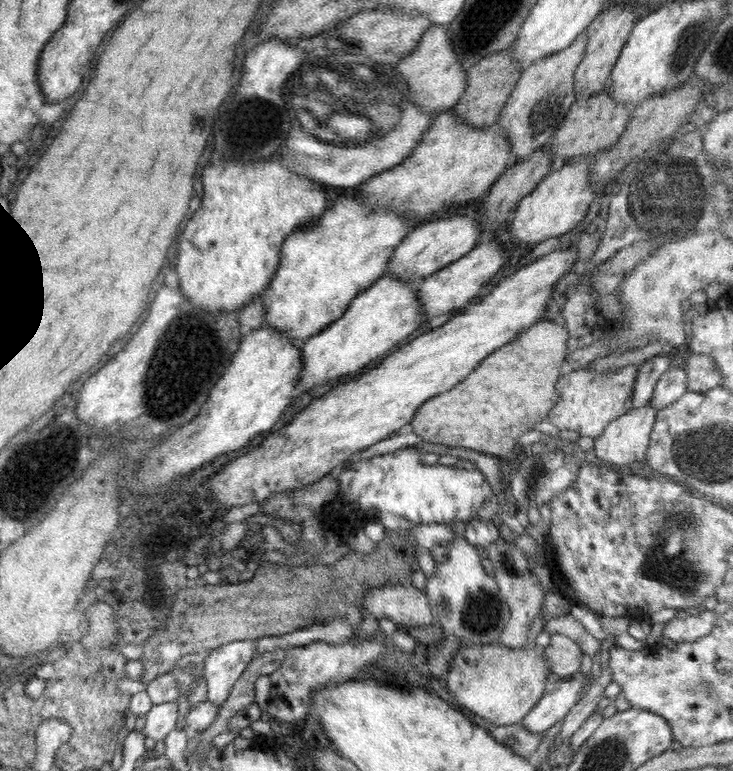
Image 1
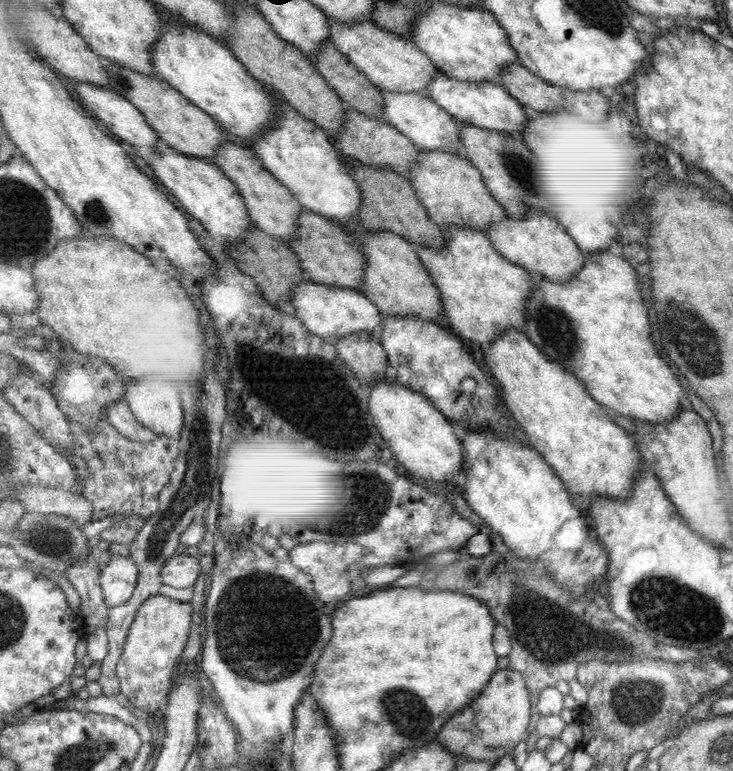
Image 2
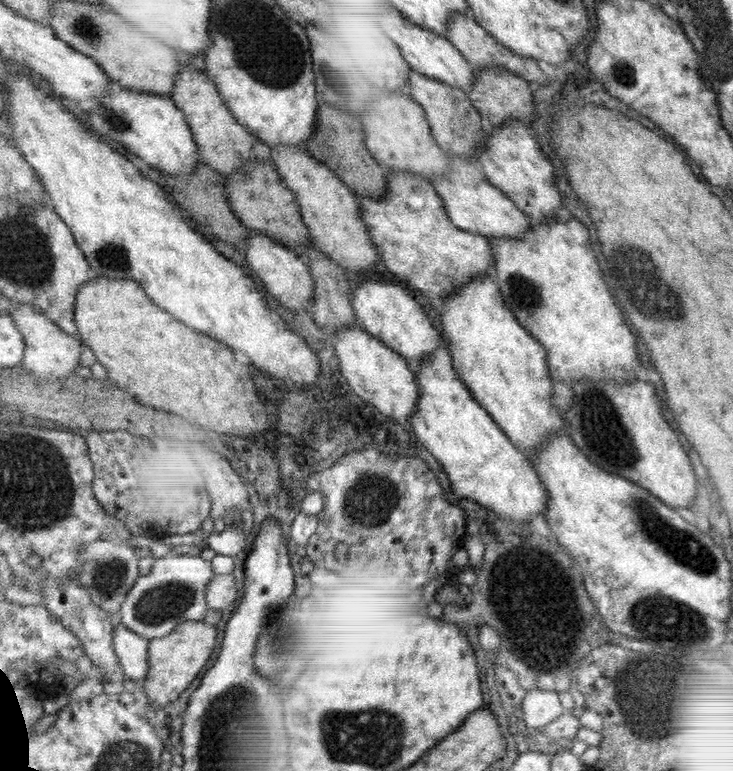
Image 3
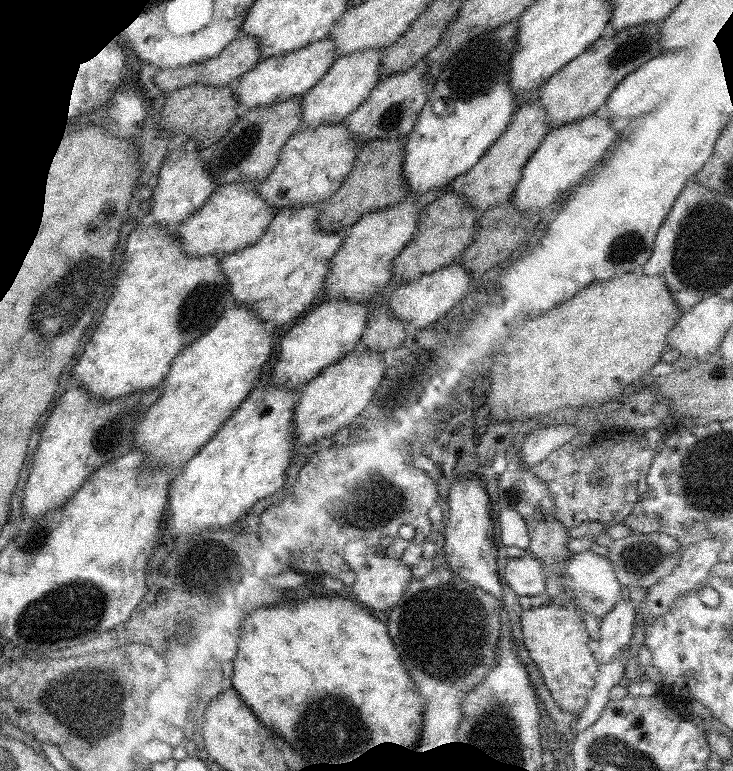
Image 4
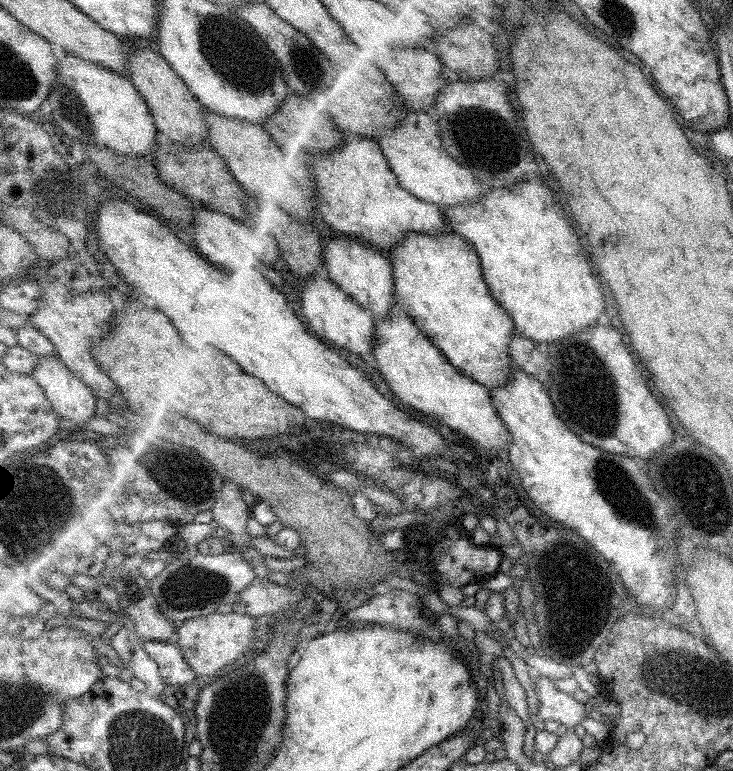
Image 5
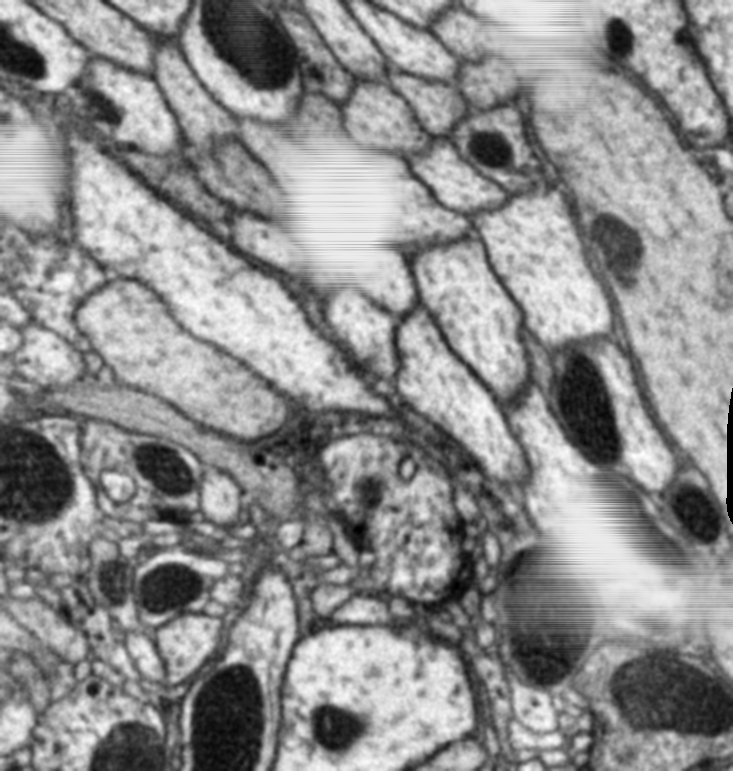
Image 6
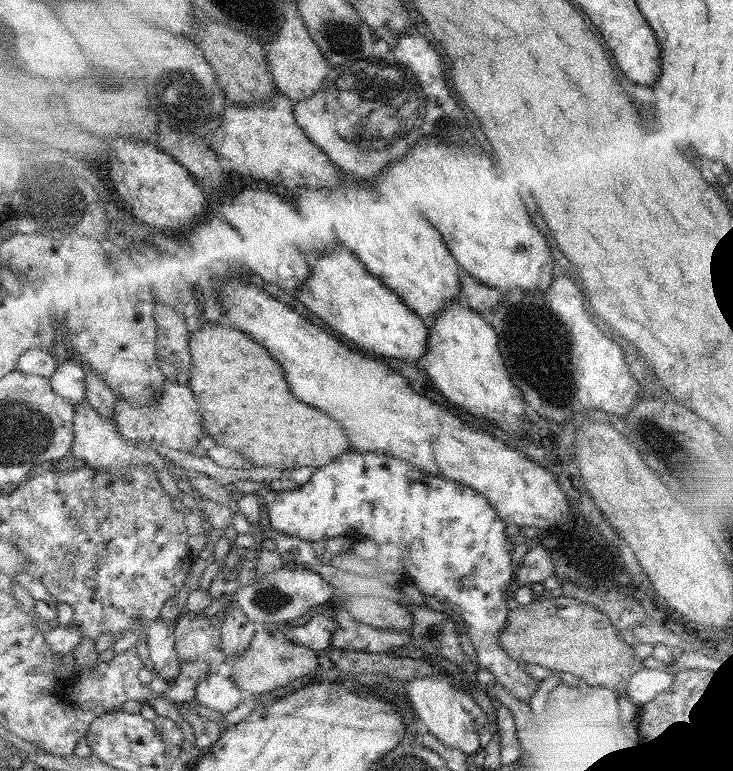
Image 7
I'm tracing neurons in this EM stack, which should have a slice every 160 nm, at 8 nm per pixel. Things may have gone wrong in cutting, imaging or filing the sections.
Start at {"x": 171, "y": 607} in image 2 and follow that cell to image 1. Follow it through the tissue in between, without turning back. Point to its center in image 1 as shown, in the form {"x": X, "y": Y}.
{"x": 504, "y": 687}

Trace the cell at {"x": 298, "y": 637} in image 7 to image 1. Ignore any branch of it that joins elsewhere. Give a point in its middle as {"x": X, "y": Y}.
{"x": 284, "y": 696}

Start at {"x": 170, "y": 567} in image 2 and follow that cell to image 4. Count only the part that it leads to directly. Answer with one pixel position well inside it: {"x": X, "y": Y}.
{"x": 525, "y": 576}

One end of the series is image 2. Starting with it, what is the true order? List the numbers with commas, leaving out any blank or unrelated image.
2, 4, 3, 6, 5, 1, 7

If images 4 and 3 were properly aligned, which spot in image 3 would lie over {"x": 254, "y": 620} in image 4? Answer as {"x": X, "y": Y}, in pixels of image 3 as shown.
{"x": 461, "y": 622}

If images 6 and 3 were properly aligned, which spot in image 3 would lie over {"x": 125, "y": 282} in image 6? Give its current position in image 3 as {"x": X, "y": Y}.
{"x": 125, "y": 284}

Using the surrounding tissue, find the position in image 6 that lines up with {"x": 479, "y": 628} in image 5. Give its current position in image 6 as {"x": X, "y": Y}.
{"x": 464, "y": 646}

